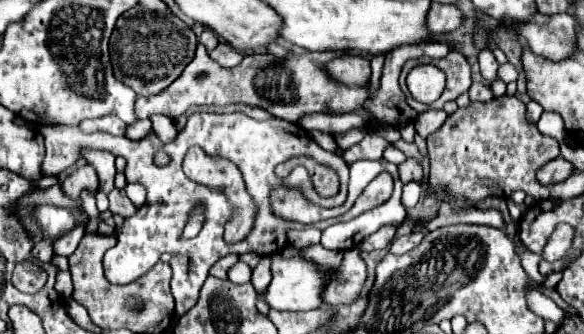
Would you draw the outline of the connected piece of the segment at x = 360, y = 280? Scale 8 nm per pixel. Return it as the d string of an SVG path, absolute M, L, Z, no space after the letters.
M358 247L344 251L344 261L338 267L342 269L342 277L338 277L338 281L334 281L334 285L330 285L330 289L326 289L326 303L328 305L340 305L340 303L354 303L364 287L366 281L366 263L360 257Z

